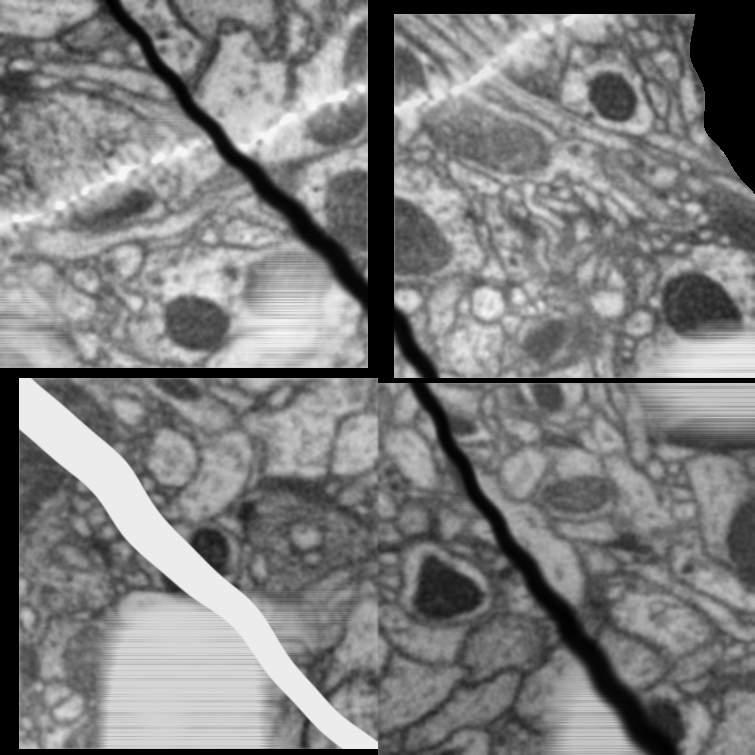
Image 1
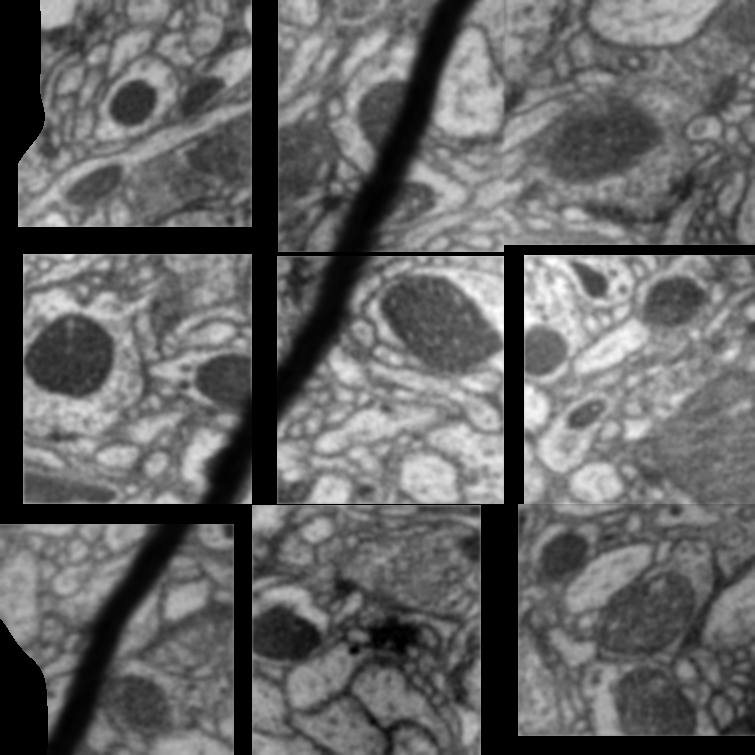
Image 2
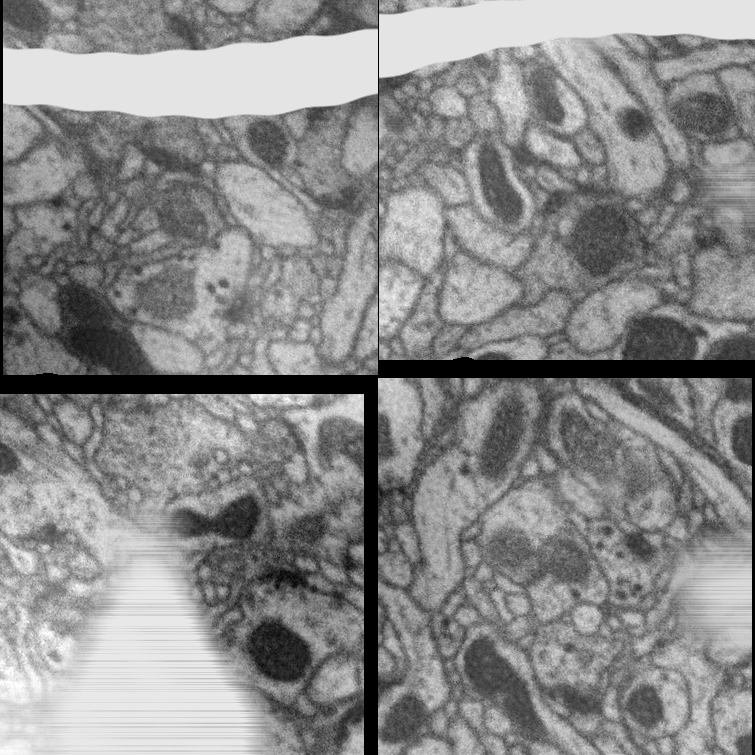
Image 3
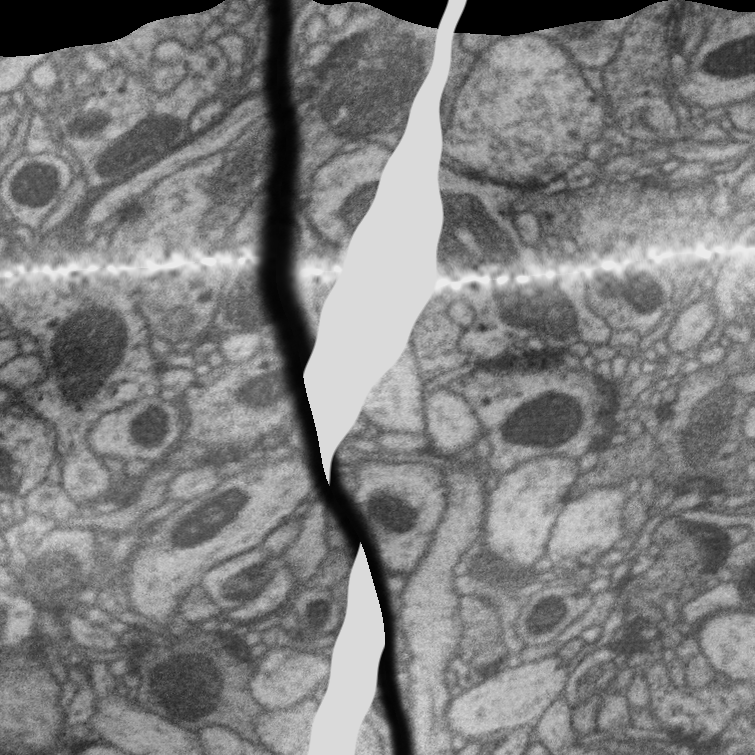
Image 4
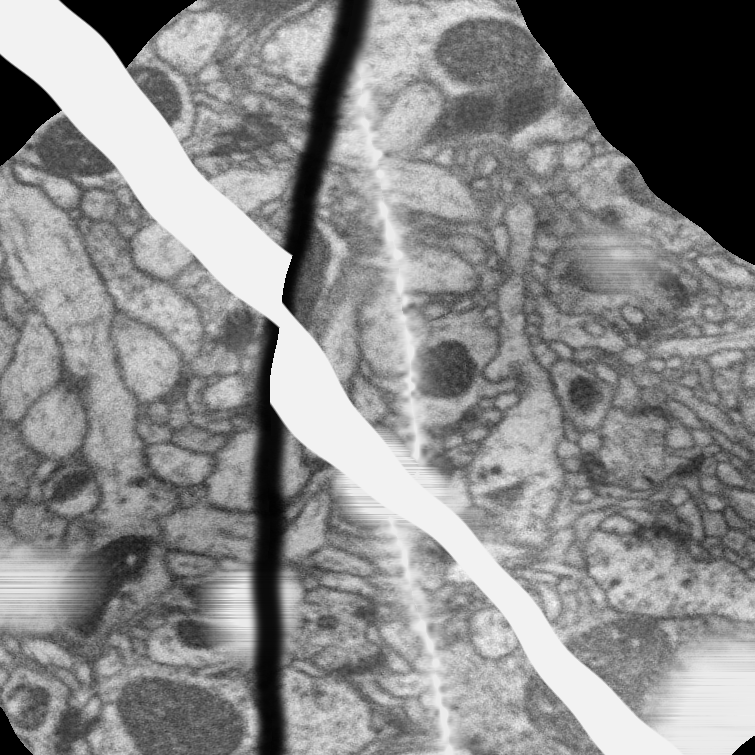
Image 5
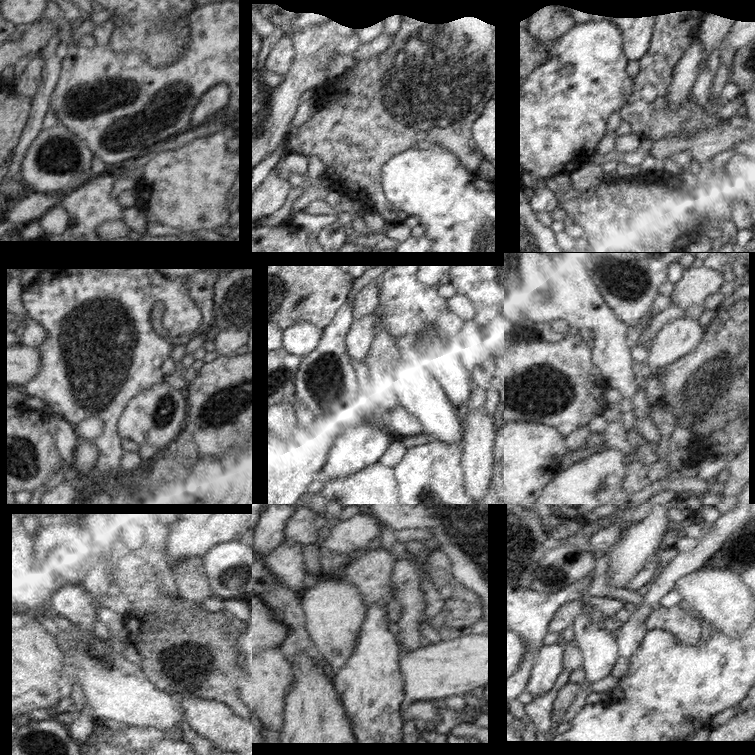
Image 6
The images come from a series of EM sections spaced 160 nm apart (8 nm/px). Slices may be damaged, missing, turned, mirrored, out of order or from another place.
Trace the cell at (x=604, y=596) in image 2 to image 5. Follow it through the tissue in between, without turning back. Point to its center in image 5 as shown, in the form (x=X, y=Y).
(x=162, y=249)

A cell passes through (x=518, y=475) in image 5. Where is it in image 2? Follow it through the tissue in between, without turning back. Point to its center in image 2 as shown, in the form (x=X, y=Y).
(x=471, y=98)

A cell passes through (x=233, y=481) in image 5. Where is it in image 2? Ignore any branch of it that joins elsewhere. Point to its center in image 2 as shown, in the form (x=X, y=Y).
(x=430, y=479)

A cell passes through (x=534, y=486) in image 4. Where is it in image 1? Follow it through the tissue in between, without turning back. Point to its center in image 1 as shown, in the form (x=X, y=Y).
(x=225, y=461)

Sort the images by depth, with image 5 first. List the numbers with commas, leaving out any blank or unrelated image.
5, 6, 4, 3, 1, 2

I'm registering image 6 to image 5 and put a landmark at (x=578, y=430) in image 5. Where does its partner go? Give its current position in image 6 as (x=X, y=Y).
(x=599, y=264)

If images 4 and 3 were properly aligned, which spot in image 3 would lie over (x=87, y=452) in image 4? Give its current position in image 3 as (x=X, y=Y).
(x=684, y=717)

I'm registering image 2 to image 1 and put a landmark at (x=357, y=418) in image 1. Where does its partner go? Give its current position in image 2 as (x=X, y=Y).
(x=418, y=451)

